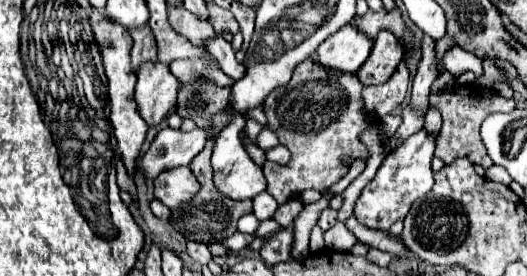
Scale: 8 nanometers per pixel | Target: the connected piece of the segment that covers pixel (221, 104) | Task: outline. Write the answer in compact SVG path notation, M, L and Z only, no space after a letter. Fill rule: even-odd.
M200 80L182 84L178 90L176 114L194 120L198 128L210 128L214 112L226 112L226 108L230 108L230 86L216 86Z

